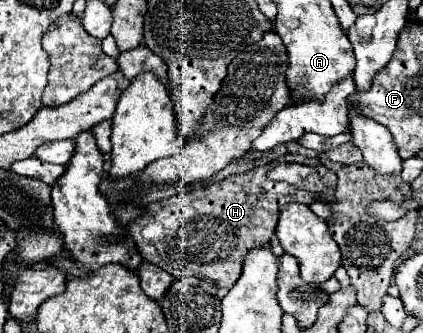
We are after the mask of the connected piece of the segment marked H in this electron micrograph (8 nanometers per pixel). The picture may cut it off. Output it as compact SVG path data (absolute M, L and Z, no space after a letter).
M257 167L191 193L151 203L145 215L149 221L143 221L141 215L129 223L129 233L143 261L159 265L167 273L181 271L183 275L203 277L217 287L231 289L241 277L243 257L251 249L271 243L281 207L297 199L303 201L305 195L289 183L269 181L265 173L267 167Z

